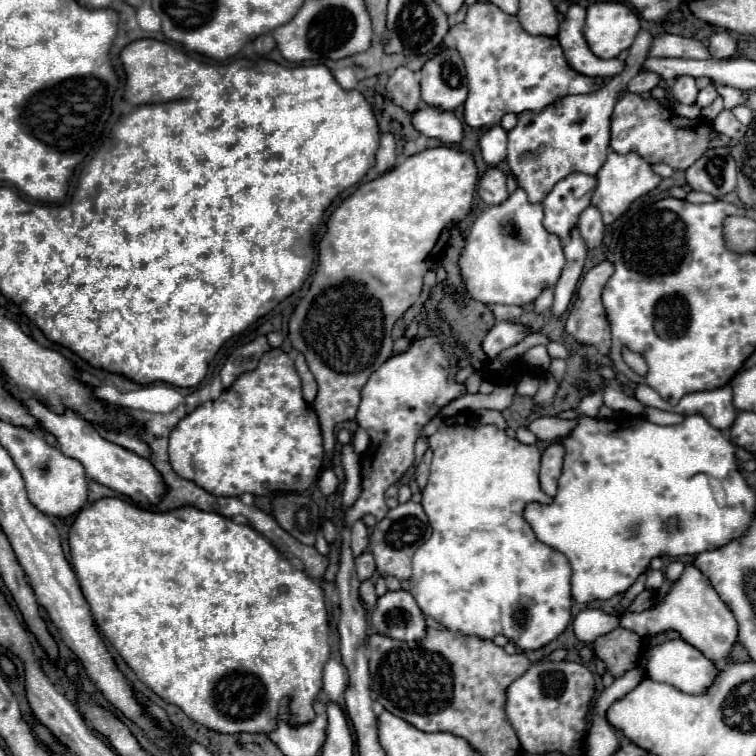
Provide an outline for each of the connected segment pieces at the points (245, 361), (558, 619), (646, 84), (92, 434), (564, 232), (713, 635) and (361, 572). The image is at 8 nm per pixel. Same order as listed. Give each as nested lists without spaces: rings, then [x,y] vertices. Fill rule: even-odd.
[[[258,336],[258,338],[252,340],[250,344],[236,348],[236,350],[228,356],[224,368],[220,370],[220,378],[222,378],[224,388],[228,390],[228,388],[232,386],[232,382],[234,382],[240,374],[244,374],[244,372],[248,372],[248,370],[254,370],[256,364],[258,364],[258,360],[262,358],[262,354],[268,352],[268,350],[270,350],[270,344],[268,344],[266,336]]]
[[[452,416],[446,418],[442,422],[442,426],[436,430],[436,434],[432,434],[428,438],[428,448],[434,452],[432,456],[432,464],[430,464],[430,476],[428,476],[428,484],[422,490],[422,508],[428,516],[428,523],[432,529],[432,534],[428,541],[421,544],[416,549],[416,554],[412,558],[412,578],[410,578],[410,594],[414,594],[414,600],[418,602],[420,610],[426,616],[432,616],[434,620],[438,620],[440,624],[444,624],[448,630],[458,630],[462,634],[474,634],[480,638],[488,638],[492,640],[496,634],[504,634],[506,638],[514,640],[518,648],[522,650],[538,650],[542,646],[546,646],[548,642],[556,640],[568,626],[572,614],[572,596],[570,596],[570,564],[566,560],[564,554],[560,554],[558,550],[542,544],[536,540],[532,528],[526,524],[526,520],[522,518],[522,510],[526,504],[530,502],[538,502],[538,504],[550,504],[552,498],[546,496],[540,490],[538,484],[538,470],[540,470],[540,452],[536,446],[526,446],[514,438],[510,438],[504,430],[498,430],[496,426],[490,424],[480,424],[474,418],[466,418],[466,416]]]
[[[642,70],[638,76],[634,76],[628,84],[628,90],[630,92],[636,92],[636,94],[642,94],[642,92],[650,92],[654,86],[658,86],[660,82],[660,74],[654,74],[654,72],[648,72],[648,70]]]
[[[22,398],[22,402],[26,402],[26,406],[30,406],[30,414],[38,420],[40,428],[56,438],[56,446],[62,450],[62,454],[76,458],[84,466],[88,478],[132,498],[138,504],[156,504],[160,500],[160,496],[164,494],[164,484],[162,484],[158,470],[152,466],[152,462],[148,458],[142,458],[142,456],[138,456],[138,454],[134,454],[114,442],[108,442],[106,438],[102,438],[96,432],[96,428],[88,420],[84,420],[74,410],[54,414],[38,400]]]
[[[570,174],[560,180],[554,190],[546,196],[544,204],[544,228],[562,238],[570,240],[570,230],[576,226],[582,210],[590,206],[596,180],[588,174]]]
[[[688,564],[682,578],[676,580],[672,590],[666,594],[662,604],[654,604],[652,608],[644,612],[626,612],[620,616],[620,626],[626,630],[632,630],[636,634],[654,636],[664,630],[676,630],[680,632],[680,638],[688,644],[696,646],[710,658],[712,662],[726,662],[732,656],[732,650],[738,642],[738,624],[730,608],[720,600],[716,590],[712,588],[710,580],[694,568],[694,564]]]
[[[362,552],[362,554],[356,558],[356,574],[358,574],[358,580],[360,580],[360,582],[370,580],[374,572],[376,572],[374,556],[372,556],[370,552]]]

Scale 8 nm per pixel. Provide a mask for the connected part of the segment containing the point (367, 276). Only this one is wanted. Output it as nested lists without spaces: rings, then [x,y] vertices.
[[[440,146],[408,156],[390,172],[362,184],[330,214],[326,232],[318,244],[318,266],[312,284],[288,320],[290,344],[304,354],[306,364],[318,382],[318,396],[312,402],[312,408],[320,418],[320,426],[326,434],[324,440],[328,440],[328,430],[332,430],[334,424],[354,420],[362,386],[368,376],[392,356],[392,326],[418,300],[422,276],[428,270],[426,258],[442,230],[468,214],[476,180],[478,170],[470,154]]]

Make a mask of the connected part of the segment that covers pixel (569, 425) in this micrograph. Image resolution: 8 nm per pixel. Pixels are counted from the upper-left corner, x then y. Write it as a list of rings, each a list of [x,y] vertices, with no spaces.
[[[540,416],[540,418],[532,420],[528,428],[530,428],[540,440],[556,442],[556,440],[564,438],[574,426],[576,426],[576,422],[562,420],[562,418],[558,418],[558,416]]]

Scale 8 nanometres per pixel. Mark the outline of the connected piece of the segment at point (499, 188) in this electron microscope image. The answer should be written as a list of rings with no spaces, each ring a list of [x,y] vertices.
[[[488,168],[478,180],[478,196],[486,204],[500,204],[508,198],[506,174],[500,168]]]

